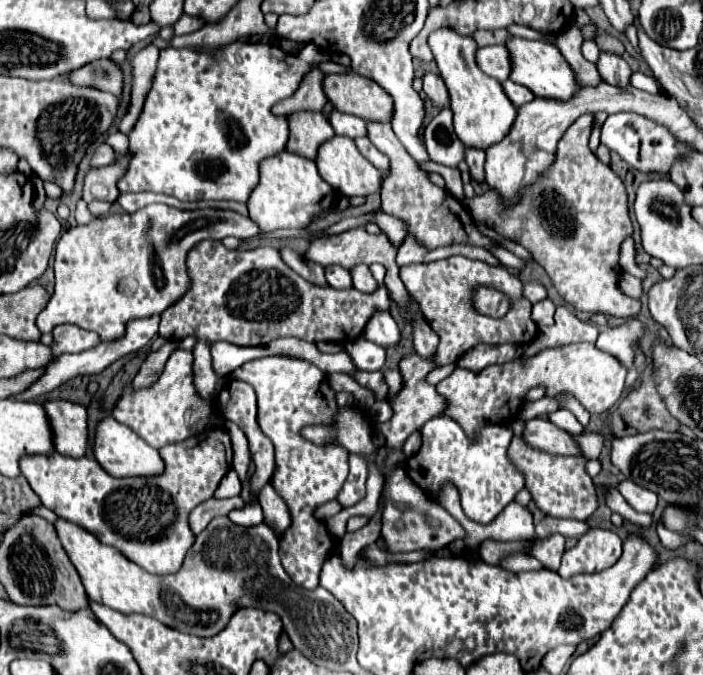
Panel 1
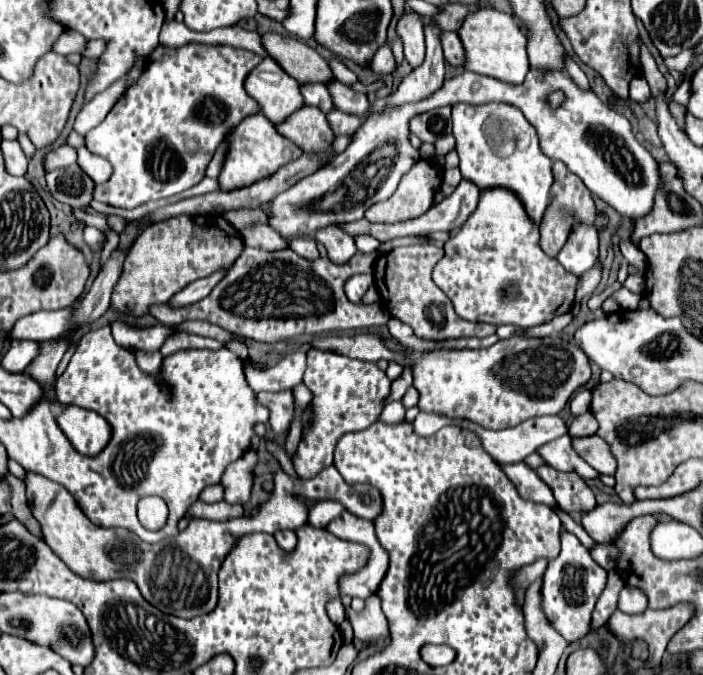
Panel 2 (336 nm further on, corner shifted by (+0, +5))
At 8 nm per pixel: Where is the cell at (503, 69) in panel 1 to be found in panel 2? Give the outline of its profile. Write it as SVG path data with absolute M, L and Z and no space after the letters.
M442 32L442 48L444 48L444 58L452 66L464 66L466 52L462 46L462 40L454 32Z

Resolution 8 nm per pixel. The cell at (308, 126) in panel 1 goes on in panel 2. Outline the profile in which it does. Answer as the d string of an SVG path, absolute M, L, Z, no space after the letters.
M264 58L246 78L248 94L260 104L264 116L280 124L284 122L294 110L304 106L302 102L302 84L290 74L282 70L282 66L274 58Z

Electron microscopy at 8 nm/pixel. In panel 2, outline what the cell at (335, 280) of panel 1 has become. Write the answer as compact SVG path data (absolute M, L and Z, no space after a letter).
M312 238L292 240L292 242L290 242L290 248L292 248L298 256L302 256L302 258L306 258L306 260L314 260L314 258L320 256L318 250L316 250L316 240L312 240Z

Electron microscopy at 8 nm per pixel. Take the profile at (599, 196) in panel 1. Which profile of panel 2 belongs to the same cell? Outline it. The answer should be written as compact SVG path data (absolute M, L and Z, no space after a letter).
M554 162L552 170L554 170L554 202L550 202L550 210L546 210L546 218L542 218L540 246L542 246L544 254L548 254L550 258L556 258L558 250L562 250L566 238L570 238L570 230L574 230L574 226L578 226L578 222L582 222L586 226L594 224L596 206L594 206L592 194L586 190L586 186L582 186L582 180L576 174L570 174L570 170L566 170L566 166L562 166L562 162Z

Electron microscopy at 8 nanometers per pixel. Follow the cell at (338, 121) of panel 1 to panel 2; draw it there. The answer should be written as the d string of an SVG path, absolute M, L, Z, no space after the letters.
M304 84L302 86L302 96L304 96L306 104L316 106L326 114L336 108L332 98L330 98L330 90L328 90L326 84Z

